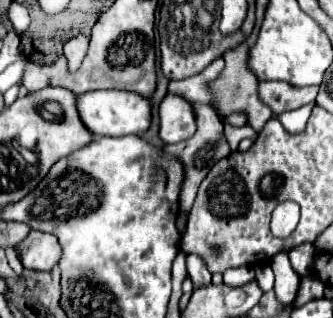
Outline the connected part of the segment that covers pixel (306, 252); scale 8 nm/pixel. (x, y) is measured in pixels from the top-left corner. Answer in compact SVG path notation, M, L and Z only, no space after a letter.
M304 242L290 250L292 268L296 270L296 274L300 278L304 278L308 274L308 270L312 268L312 258L314 258L314 244L310 244L310 242Z

